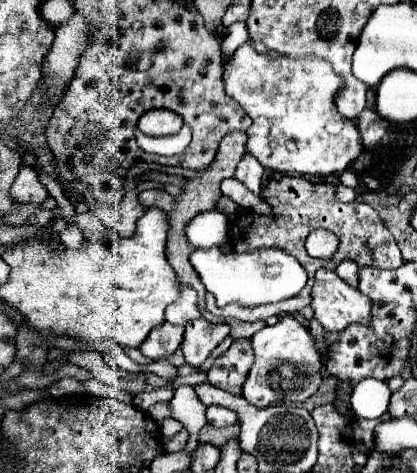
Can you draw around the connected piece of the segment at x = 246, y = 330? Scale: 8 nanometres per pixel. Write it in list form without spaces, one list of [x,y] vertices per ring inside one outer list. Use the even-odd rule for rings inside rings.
[[[234,321],[232,323],[232,337],[252,337],[258,329],[262,329],[266,325],[266,321],[254,321],[254,323],[246,323],[246,321]]]

